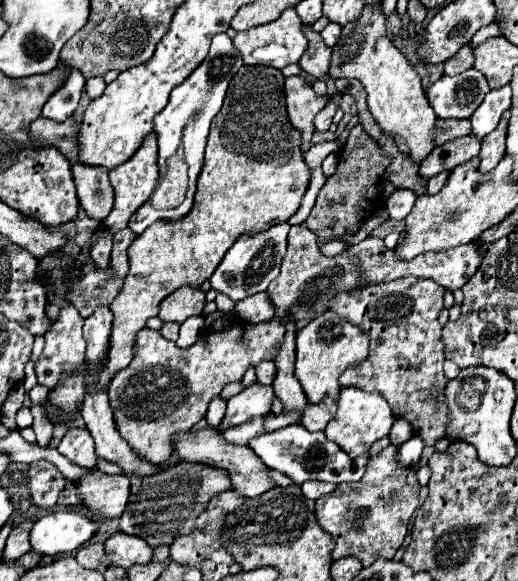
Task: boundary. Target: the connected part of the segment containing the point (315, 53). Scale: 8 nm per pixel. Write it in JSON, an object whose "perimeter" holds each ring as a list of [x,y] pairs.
{"perimeter":[[[303,26],[303,34],[309,40],[309,48],[305,50],[305,54],[299,60],[299,66],[315,76],[321,78],[327,70],[329,70],[329,58],[331,58],[331,48],[323,42],[321,34],[315,32],[311,26]]]}

